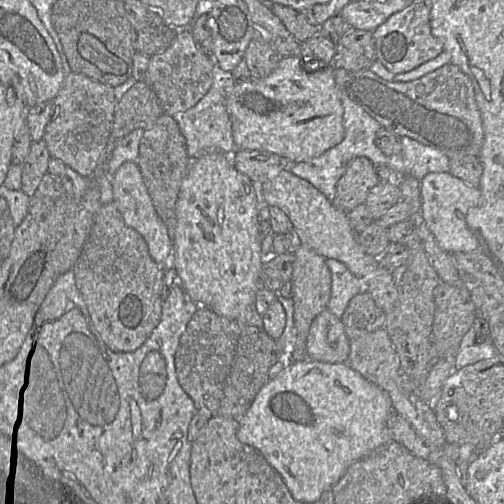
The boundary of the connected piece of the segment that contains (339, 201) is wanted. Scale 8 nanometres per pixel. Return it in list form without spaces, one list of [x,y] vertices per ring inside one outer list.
[[[364,156],[352,159],[336,186],[336,196],[332,203],[349,213],[365,203],[370,190],[380,183],[374,164]]]

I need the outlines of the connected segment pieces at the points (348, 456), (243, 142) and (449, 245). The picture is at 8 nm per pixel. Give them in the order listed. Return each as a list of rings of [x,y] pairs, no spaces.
[[[312,359],[299,360],[289,363],[280,375],[264,384],[246,414],[239,420],[236,437],[241,443],[258,451],[270,466],[278,472],[295,500],[302,503],[313,503],[321,497],[323,492],[331,490],[354,462],[367,457],[376,449],[393,441],[390,439],[390,429],[387,427],[388,419],[393,412],[393,405],[388,394],[352,369],[348,363],[324,363]]]
[[[300,56],[283,57],[263,79],[234,85],[226,107],[237,150],[265,150],[297,164],[320,156],[343,140],[343,106],[335,83],[335,67],[319,65],[309,66],[307,62],[308,69],[304,69]]]
[[[431,172],[421,180],[420,191],[423,217],[441,249],[456,254],[479,248],[479,241],[466,222],[468,210],[480,201],[478,186],[471,186],[450,172]]]

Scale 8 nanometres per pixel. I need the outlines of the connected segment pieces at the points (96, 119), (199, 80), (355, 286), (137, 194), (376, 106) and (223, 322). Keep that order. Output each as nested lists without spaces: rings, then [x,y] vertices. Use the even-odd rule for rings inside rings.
[[[71,72],[65,77],[58,94],[53,99],[53,105],[54,113],[45,128],[42,141],[46,143],[51,158],[62,161],[81,176],[90,178],[99,164],[99,159],[112,130],[117,105],[114,88],[94,81],[85,75]]]
[[[177,29],[174,42],[164,52],[151,56],[144,82],[155,92],[163,114],[173,116],[195,106],[213,81],[214,60],[202,52],[190,29]]]
[[[326,258],[326,264],[330,269],[332,279],[327,308],[341,319],[350,300],[364,290],[364,281],[336,259]]]
[[[135,162],[123,163],[112,177],[113,202],[125,224],[136,230],[148,245],[151,258],[160,266],[171,265],[172,246],[167,227],[157,214],[140,169]]]
[[[450,62],[412,81],[385,80],[369,68],[350,71],[345,83],[345,91],[353,102],[376,119],[382,127],[399,137],[407,136],[433,147],[443,152],[449,159],[466,155],[479,157],[484,141],[484,131],[473,83],[467,74]]]
[[[199,306],[188,322],[176,351],[175,366],[179,383],[193,400],[197,410],[206,408],[217,414],[242,326],[205,306]]]

